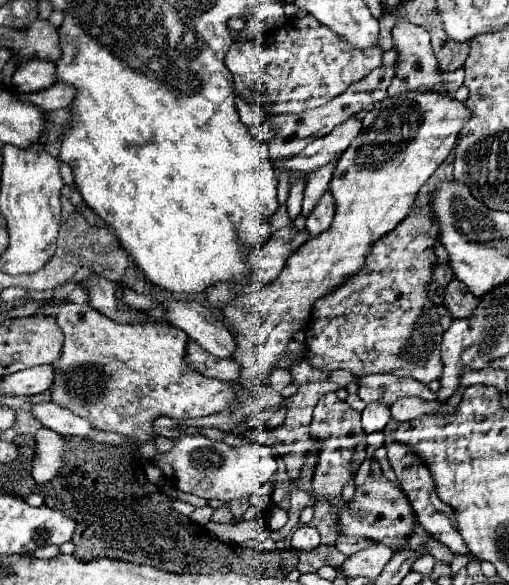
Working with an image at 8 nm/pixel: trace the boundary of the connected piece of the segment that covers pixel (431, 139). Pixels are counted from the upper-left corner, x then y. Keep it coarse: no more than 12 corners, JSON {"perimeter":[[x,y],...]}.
{"perimeter":[[388,97],[330,181],[330,229],[224,307],[258,395],[316,299],[360,273],[468,119]]}

